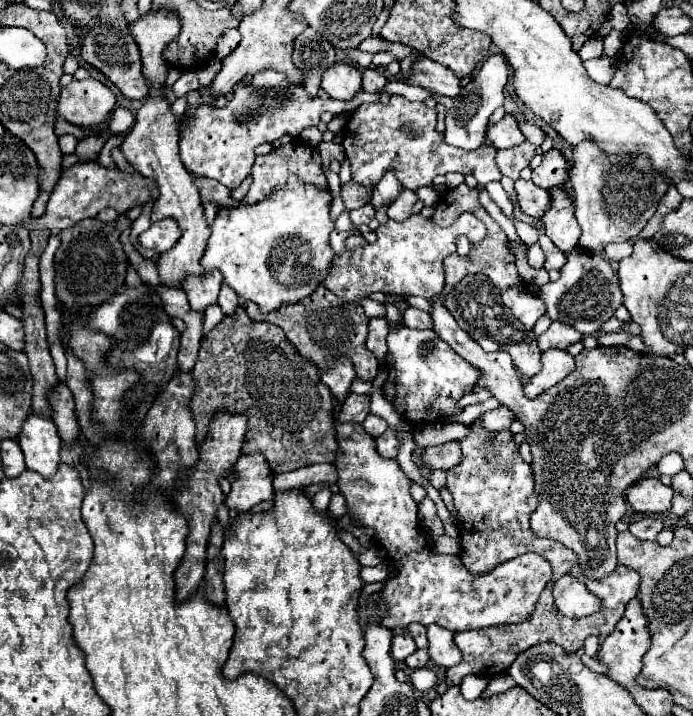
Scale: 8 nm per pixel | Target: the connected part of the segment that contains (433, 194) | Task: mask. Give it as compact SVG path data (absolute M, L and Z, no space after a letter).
M421 187L416 191L416 194L424 206L432 206L439 199L438 193L432 187Z

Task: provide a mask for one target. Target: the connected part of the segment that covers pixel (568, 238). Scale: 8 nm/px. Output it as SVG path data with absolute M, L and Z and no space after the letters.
M564 187L554 189L550 193L550 199L550 209L542 217L546 235L560 251L570 253L576 249L580 239L580 227L574 219L574 201Z

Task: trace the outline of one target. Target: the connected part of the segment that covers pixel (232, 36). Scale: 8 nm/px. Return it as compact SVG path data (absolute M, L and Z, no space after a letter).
M236 29L224 31L224 33L220 35L220 39L218 39L218 45L216 45L216 57L218 57L218 59L228 57L228 55L236 49L238 43L240 43L240 33L238 33Z

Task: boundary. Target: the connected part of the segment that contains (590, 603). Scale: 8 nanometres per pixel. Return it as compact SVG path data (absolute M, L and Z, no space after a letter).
M562 575L554 583L554 603L560 613L574 619L602 611L602 599L588 591L588 587L574 575Z

